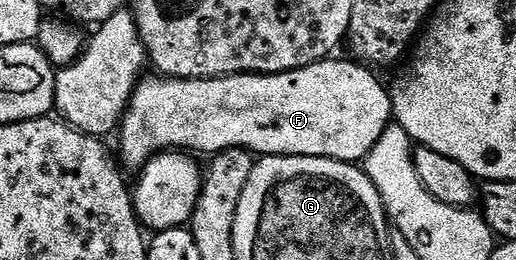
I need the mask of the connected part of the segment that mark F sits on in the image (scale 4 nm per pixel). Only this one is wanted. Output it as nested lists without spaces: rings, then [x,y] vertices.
[[[329,57],[320,60],[319,63],[312,63],[302,69],[293,71],[283,71],[277,75],[223,75],[217,79],[169,79],[167,77],[155,77],[156,79],[141,78],[136,85],[136,91],[132,95],[132,100],[128,103],[128,110],[124,113],[124,118],[120,120],[118,136],[120,135],[120,155],[124,158],[123,166],[144,168],[154,155],[161,154],[169,149],[183,149],[188,153],[197,153],[196,151],[208,151],[215,153],[217,151],[228,151],[231,147],[243,147],[257,156],[265,155],[305,155],[306,157],[326,157],[327,159],[337,159],[343,163],[359,164],[367,159],[368,155],[378,145],[382,133],[393,122],[392,97],[387,86],[384,87],[376,80],[375,70],[361,65],[359,62],[351,61],[347,63],[344,59]]]

